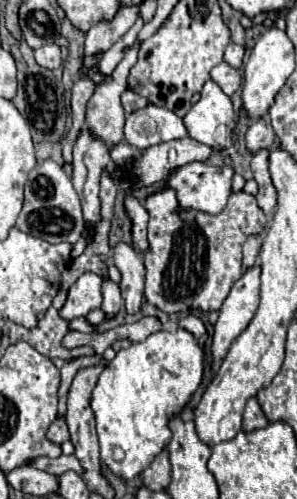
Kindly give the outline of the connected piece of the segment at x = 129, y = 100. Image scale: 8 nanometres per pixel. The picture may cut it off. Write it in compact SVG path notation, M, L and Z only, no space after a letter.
M126 89L126 91L122 93L122 107L124 107L124 111L126 111L128 115L134 113L134 111L138 111L138 109L142 109L142 107L146 107L146 105L148 105L148 99L136 95L134 91Z

